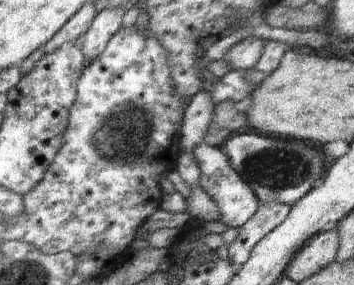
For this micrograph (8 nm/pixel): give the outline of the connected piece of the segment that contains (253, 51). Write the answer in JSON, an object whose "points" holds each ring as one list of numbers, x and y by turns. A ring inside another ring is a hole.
{"points":[[249,36,232,46,222,59,230,63,230,70,255,69,268,42,261,37]]}

